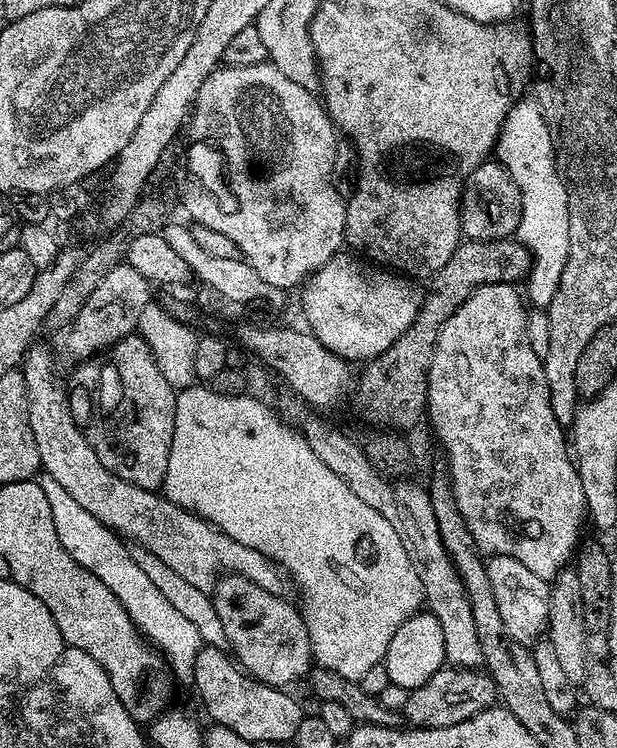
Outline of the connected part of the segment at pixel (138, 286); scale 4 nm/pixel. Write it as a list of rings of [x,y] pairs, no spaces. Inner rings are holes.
[[[126,262],[114,266],[106,278],[95,287],[94,292],[87,298],[85,304],[78,311],[76,320],[67,329],[68,337],[64,340],[64,348],[76,359],[83,362],[97,354],[103,353],[125,336],[133,335],[137,331],[136,323],[146,310],[146,306],[153,303],[153,285],[138,270],[134,270]]]

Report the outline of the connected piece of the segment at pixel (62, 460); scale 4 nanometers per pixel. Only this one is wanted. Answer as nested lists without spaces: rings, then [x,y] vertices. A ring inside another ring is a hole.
[[[34,342],[28,347],[22,361],[22,371],[28,395],[30,430],[34,430],[34,446],[38,446],[43,475],[54,478],[54,482],[58,482],[58,486],[62,486],[62,490],[66,490],[66,494],[70,494],[70,498],[74,498],[74,502],[86,510],[86,514],[94,514],[98,522],[112,529],[117,536],[132,544],[140,544],[150,550],[154,558],[162,558],[170,570],[186,578],[186,582],[198,586],[198,590],[211,593],[218,577],[224,573],[244,576],[275,596],[285,595],[285,577],[270,558],[250,546],[242,546],[242,542],[230,538],[195,512],[179,508],[159,491],[134,486],[102,466],[98,454],[94,454],[90,442],[86,442],[76,422],[76,416],[68,404],[66,388],[56,381],[52,352],[46,345]]]

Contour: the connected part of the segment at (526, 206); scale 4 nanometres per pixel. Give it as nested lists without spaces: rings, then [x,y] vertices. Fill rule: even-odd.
[[[524,98],[508,111],[508,119],[504,122],[504,129],[500,132],[494,152],[495,155],[500,155],[497,156],[499,163],[514,178],[522,194],[522,218],[514,236],[527,248],[528,255],[532,258],[532,269],[526,277],[527,303],[540,307],[540,312],[528,312],[526,334],[530,334],[530,346],[534,346],[534,354],[543,358],[546,350],[550,350],[550,322],[544,309],[547,309],[548,303],[554,298],[558,282],[562,278],[562,270],[566,266],[570,246],[570,218],[568,187],[556,166],[556,151],[552,149],[550,130],[542,118],[539,104]]]

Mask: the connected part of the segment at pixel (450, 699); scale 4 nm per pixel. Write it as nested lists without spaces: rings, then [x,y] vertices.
[[[445,666],[438,669],[430,678],[426,678],[422,686],[409,691],[402,711],[405,721],[413,728],[441,728],[466,722],[466,718],[474,718],[474,714],[493,707],[497,700],[496,683],[487,671]]]

